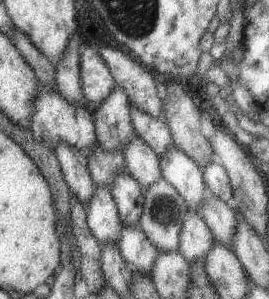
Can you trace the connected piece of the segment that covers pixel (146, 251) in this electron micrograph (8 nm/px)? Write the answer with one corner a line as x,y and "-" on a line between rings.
121,225
121,234
117,240
123,260
135,274
147,274
151,270
153,260
157,258
158,250
145,238
140,226

